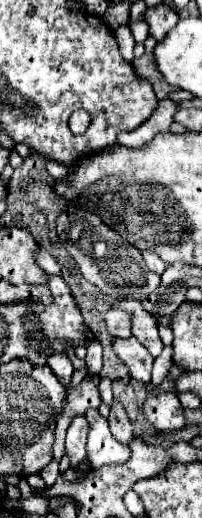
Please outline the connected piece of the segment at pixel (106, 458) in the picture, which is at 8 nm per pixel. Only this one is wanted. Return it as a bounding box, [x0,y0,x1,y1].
[75,408,129,478]

